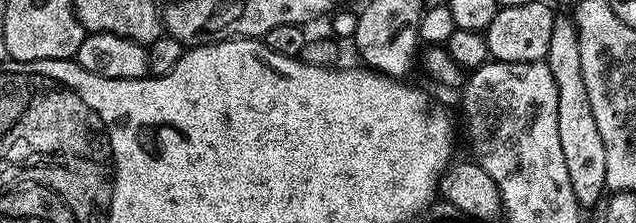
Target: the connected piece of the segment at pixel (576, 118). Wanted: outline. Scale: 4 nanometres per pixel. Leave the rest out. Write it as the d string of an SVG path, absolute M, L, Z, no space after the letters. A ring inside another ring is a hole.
M554 16L551 27L551 47L544 62L549 66L559 91L559 143L563 147L563 159L567 163L567 176L571 179L571 191L582 207L602 204L607 190L607 147L603 147L603 135L595 127L595 111L591 111L591 99L587 95L587 83L583 83L583 67L579 59L577 28L568 16Z

